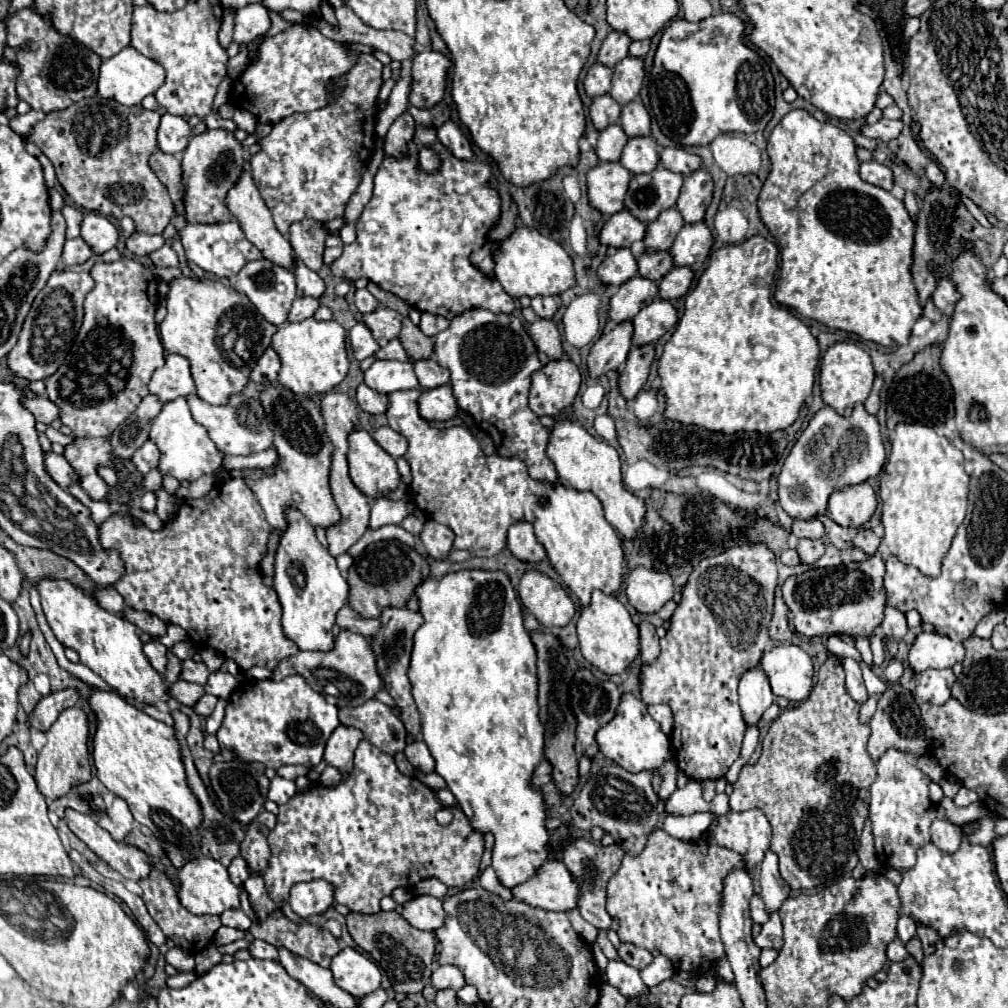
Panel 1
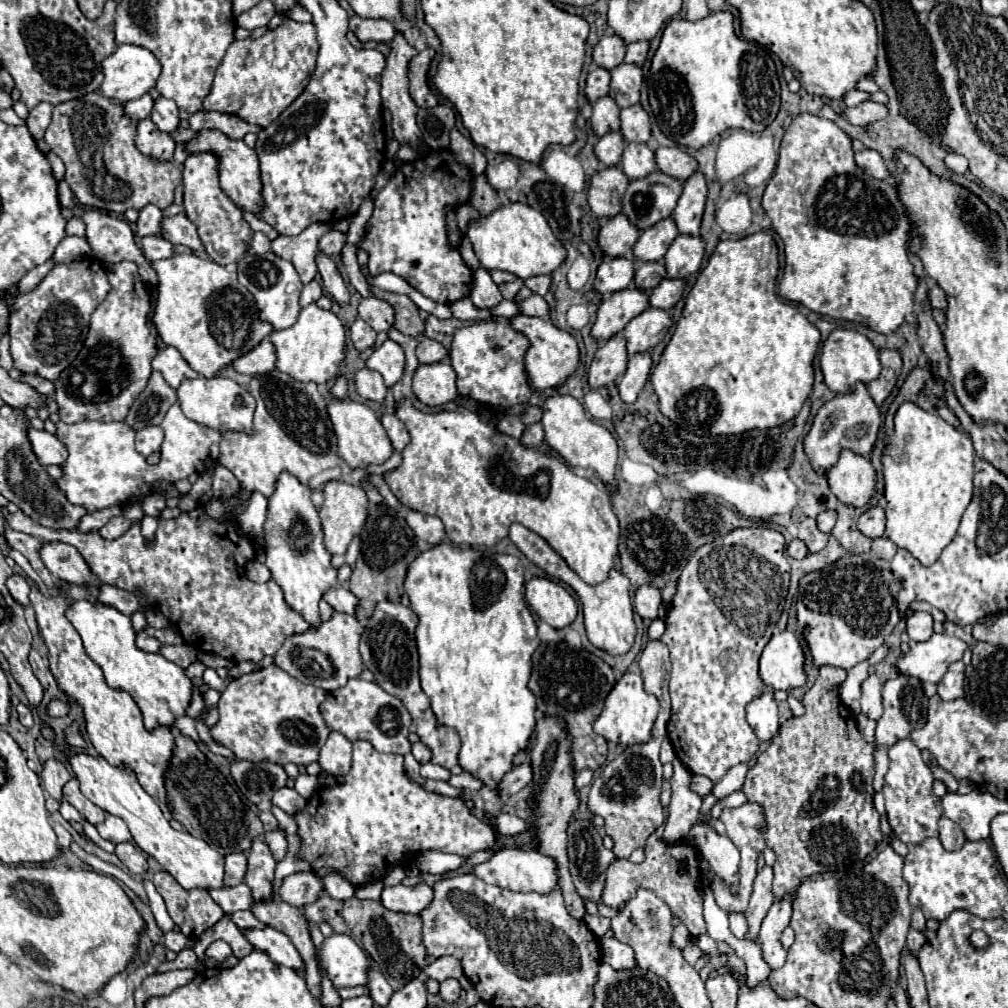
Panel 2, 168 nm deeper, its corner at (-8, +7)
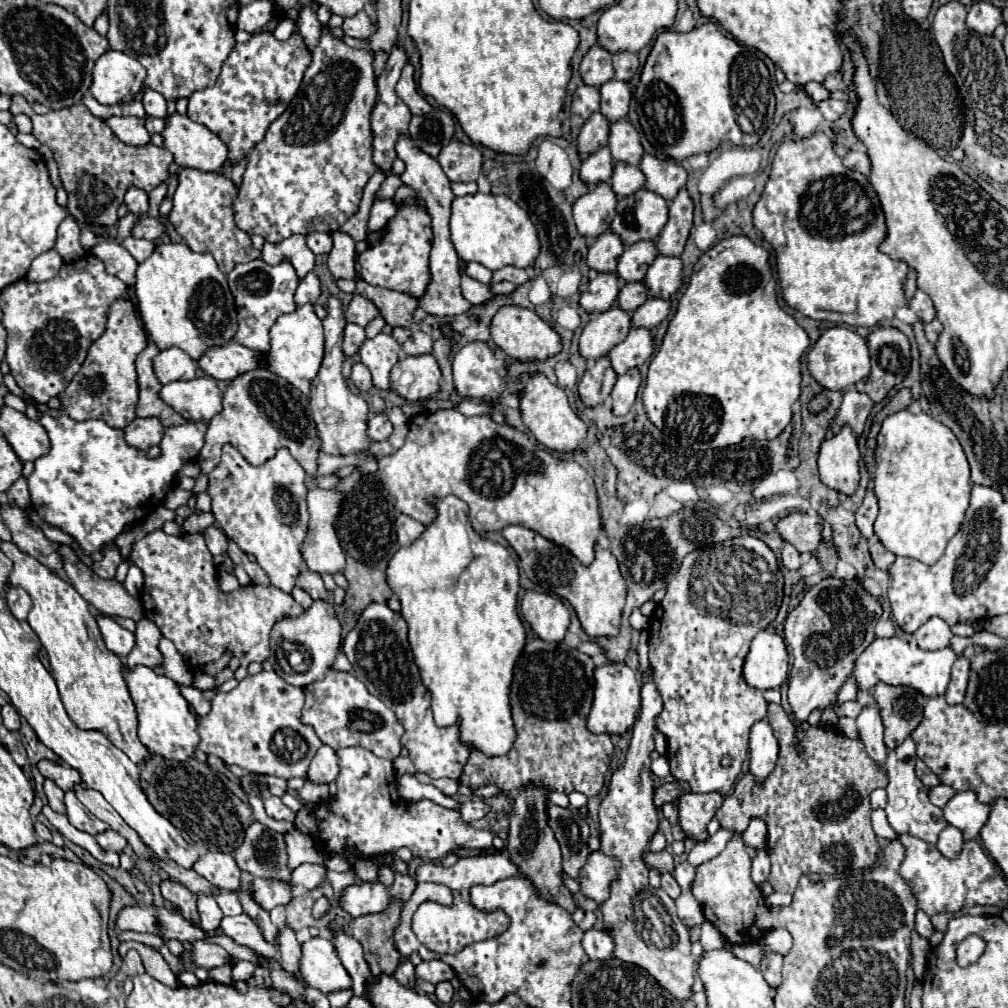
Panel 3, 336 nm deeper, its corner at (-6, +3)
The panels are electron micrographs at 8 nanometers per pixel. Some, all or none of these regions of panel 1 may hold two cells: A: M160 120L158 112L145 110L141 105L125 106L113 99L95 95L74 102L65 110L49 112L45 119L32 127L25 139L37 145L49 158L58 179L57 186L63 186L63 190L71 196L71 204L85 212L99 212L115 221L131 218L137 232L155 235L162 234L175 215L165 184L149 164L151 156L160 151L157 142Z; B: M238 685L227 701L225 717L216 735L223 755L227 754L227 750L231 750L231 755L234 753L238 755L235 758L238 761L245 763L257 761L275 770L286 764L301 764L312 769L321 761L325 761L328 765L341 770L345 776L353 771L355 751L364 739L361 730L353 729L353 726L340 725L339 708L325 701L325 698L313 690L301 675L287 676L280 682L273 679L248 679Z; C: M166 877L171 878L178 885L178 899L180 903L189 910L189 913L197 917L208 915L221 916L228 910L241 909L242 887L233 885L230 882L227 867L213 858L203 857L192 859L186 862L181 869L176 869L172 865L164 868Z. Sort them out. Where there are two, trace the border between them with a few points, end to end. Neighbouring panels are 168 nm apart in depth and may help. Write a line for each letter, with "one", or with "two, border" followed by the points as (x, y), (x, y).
A: one
B: two, border (339, 724), (325, 742), (324, 760)
C: one

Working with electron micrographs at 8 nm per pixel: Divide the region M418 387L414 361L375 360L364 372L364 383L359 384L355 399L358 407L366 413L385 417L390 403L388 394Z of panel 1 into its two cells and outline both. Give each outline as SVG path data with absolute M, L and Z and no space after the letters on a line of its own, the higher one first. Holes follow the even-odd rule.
M375 360L364 372L364 383L371 390L386 395L419 387L412 360Z
M359 384L355 393L355 399L358 407L368 414L385 417L386 407L389 406L389 397L386 394L379 394L371 390L367 384Z

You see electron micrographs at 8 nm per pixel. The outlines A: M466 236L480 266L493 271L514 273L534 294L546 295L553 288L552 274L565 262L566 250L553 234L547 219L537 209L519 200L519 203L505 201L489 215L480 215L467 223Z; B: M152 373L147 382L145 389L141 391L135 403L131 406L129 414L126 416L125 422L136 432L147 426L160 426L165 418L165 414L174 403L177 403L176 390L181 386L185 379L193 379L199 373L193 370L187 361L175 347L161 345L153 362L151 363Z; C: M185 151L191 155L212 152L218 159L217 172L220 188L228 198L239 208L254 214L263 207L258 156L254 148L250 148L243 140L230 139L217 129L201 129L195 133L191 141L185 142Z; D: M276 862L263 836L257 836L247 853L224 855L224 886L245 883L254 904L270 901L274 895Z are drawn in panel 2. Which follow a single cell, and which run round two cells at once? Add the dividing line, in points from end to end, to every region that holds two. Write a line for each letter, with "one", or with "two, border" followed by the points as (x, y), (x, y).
A: two, border (551, 276), (548, 274), (535, 274), (532, 277), (523, 279)
B: two, border (152, 370), (157, 370), (176, 389)
C: one
D: two, border (247, 853), (246, 868), (244, 882)

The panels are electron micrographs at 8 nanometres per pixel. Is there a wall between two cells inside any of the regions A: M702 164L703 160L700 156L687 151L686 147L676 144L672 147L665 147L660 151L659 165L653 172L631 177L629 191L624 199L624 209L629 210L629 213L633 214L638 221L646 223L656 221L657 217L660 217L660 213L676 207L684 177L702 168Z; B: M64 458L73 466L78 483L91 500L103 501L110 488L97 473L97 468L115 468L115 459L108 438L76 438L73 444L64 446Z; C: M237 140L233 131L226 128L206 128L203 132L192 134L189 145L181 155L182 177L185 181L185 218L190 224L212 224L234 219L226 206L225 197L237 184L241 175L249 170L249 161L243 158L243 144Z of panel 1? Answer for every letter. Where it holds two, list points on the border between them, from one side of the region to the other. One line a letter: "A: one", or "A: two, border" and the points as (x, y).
A: two, border (659, 165), (677, 171), (684, 176)
B: one
C: one

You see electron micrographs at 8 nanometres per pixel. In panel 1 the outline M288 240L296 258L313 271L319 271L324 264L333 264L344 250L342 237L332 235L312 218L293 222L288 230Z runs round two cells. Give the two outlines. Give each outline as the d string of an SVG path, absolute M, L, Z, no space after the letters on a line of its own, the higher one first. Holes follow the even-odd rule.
M312 218L295 221L288 230L288 240L296 258L310 270L319 271L324 266L323 254L328 231L323 224Z
M328 233L325 240L325 248L323 254L323 263L330 266L343 254L344 244L340 235L332 235Z

